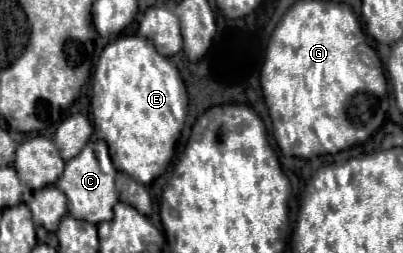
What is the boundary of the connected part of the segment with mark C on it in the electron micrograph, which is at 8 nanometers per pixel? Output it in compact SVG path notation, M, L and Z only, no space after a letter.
M102 139L90 141L78 156L74 156L74 160L66 162L64 174L56 182L56 188L60 188L68 198L68 214L92 224L110 220L114 216L112 208L118 202L116 192L118 172L120 171L114 168L106 142Z

